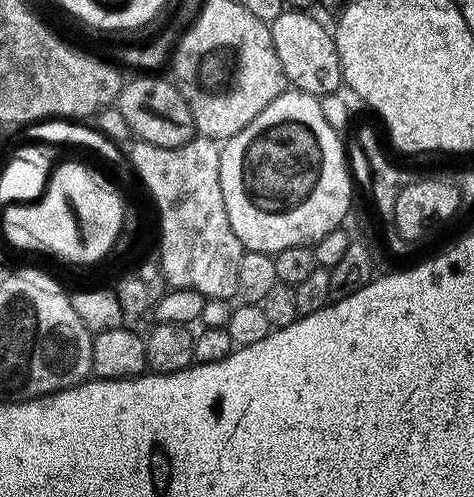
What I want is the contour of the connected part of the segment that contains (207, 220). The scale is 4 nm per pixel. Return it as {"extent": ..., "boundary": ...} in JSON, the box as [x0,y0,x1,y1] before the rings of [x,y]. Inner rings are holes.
{"extent":[134,135,244,301],"boundary":[[[195,135],[188,143],[184,143],[180,147],[156,147],[147,141],[134,141],[137,149],[134,149],[134,164],[141,169],[142,177],[149,182],[150,188],[154,191],[154,196],[158,197],[158,204],[162,208],[162,214],[165,216],[165,226],[160,230],[162,237],[162,246],[159,247],[157,256],[160,258],[162,267],[162,277],[166,280],[170,289],[191,289],[196,291],[202,297],[222,301],[225,297],[234,297],[237,294],[236,278],[239,273],[240,259],[244,252],[244,246],[240,243],[238,236],[232,231],[232,227],[228,223],[228,211],[224,211],[224,195],[220,191],[220,155],[222,154],[219,142],[211,141],[210,138],[201,135]]]}

